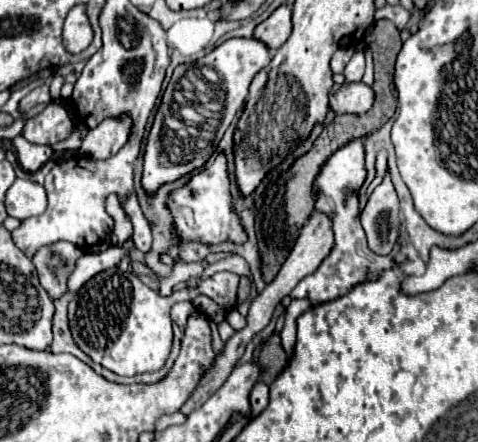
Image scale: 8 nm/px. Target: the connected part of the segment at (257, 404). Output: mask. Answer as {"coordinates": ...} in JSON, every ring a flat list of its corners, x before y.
{"coordinates":[[258,381,250,393,250,407,252,407,252,417,260,415,268,405,268,385,264,381]]}

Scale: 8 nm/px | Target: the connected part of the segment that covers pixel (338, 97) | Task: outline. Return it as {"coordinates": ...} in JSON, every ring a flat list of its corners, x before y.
{"coordinates":[[342,83,330,93,330,111,336,115,366,113,372,103,374,91,364,83]]}

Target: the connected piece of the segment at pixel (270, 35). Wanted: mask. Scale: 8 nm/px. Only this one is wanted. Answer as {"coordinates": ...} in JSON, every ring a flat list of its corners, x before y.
{"coordinates":[[280,5,276,11,272,11,272,15,266,21,262,21,254,29,254,37,260,39,262,43,266,43,270,49,278,49,290,37,290,29,292,29,290,7]]}

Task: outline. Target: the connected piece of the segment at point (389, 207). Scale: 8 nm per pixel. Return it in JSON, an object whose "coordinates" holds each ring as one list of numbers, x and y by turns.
{"coordinates":[[388,175,368,197,366,207,360,213,360,223,370,251,376,255,390,255,400,237,402,215,396,189]]}

